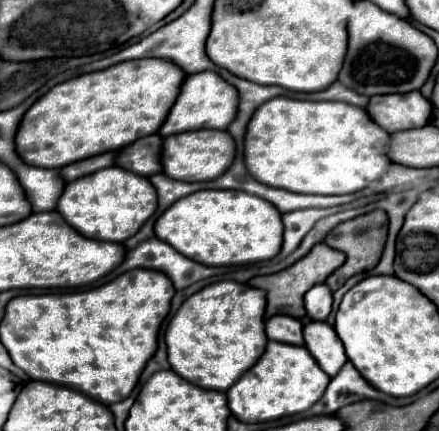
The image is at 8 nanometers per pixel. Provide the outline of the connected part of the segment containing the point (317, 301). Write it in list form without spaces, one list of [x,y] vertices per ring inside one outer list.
[[[318,284],[310,288],[304,296],[304,306],[310,320],[324,322],[332,310],[332,294],[326,284]]]

